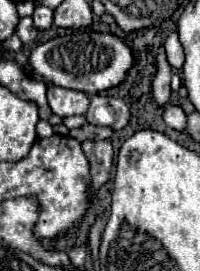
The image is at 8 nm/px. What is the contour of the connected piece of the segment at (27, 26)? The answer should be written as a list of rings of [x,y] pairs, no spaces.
[[[23,17],[17,25],[17,35],[21,37],[23,43],[33,43],[37,37],[37,29],[33,27],[33,19],[31,17]]]

